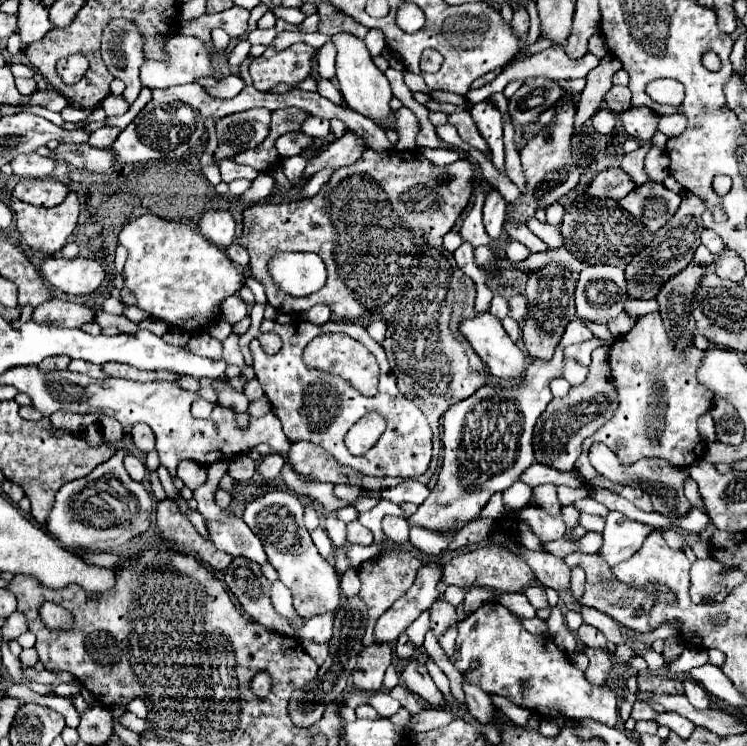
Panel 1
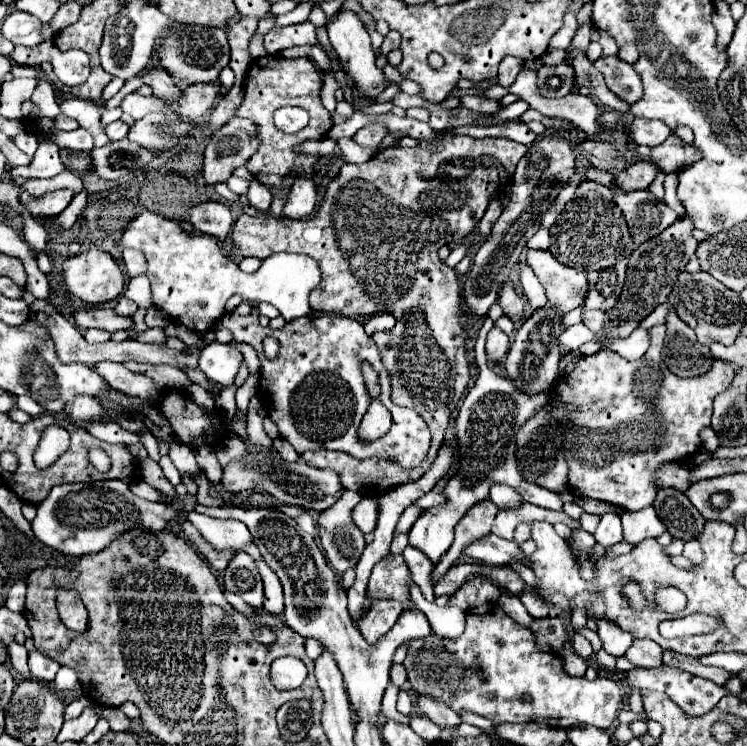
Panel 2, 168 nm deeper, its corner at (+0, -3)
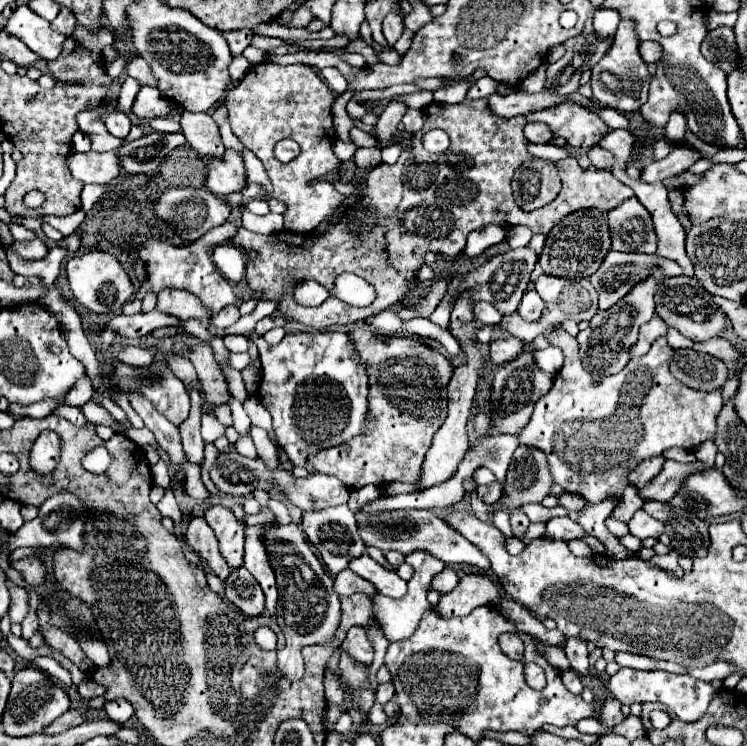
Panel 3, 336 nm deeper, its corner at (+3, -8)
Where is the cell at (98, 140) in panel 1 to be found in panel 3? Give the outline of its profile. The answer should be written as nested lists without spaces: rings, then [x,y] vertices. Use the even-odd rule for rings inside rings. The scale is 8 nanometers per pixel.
[[[108,113],[104,123],[106,123],[108,131],[118,139],[126,139],[126,135],[130,133],[130,127],[132,127],[128,115],[124,115],[124,113]]]

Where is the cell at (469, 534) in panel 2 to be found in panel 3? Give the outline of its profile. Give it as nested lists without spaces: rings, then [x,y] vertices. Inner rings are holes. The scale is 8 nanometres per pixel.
[[[496,481],[496,483],[490,485],[490,487],[478,487],[476,493],[478,493],[478,497],[480,497],[484,503],[496,503],[496,501],[502,497],[502,487],[500,487],[500,483]]]

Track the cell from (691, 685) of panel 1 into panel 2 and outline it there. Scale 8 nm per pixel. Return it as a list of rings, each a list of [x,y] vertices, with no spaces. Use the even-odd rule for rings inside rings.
[[[661,664],[657,668],[631,668],[629,672],[625,672],[625,680],[627,684],[631,686],[631,692],[641,692],[641,690],[655,690],[655,692],[665,692],[667,696],[673,698],[673,702],[689,716],[705,716],[711,708],[715,708],[719,700],[721,700],[727,693],[726,689],[722,686],[711,682],[711,680],[705,680],[705,678],[699,678],[699,676],[693,676],[685,670],[679,670],[679,668],[673,668],[673,666],[667,666],[667,664]]]

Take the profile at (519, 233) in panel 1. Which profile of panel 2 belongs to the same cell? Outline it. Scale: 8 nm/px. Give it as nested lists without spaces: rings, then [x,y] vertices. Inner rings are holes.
[[[527,250],[527,264],[543,284],[551,308],[557,308],[561,314],[581,308],[585,292],[589,292],[585,272],[559,264],[549,250]]]

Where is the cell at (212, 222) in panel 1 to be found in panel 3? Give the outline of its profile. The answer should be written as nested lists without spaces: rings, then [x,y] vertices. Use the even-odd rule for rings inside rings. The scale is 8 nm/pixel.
[[[170,189],[166,191],[158,203],[156,203],[156,213],[162,217],[176,235],[180,235],[184,241],[192,243],[204,233],[208,233],[212,227],[218,227],[228,221],[230,217],[230,207],[222,197],[216,197],[208,189]]]

